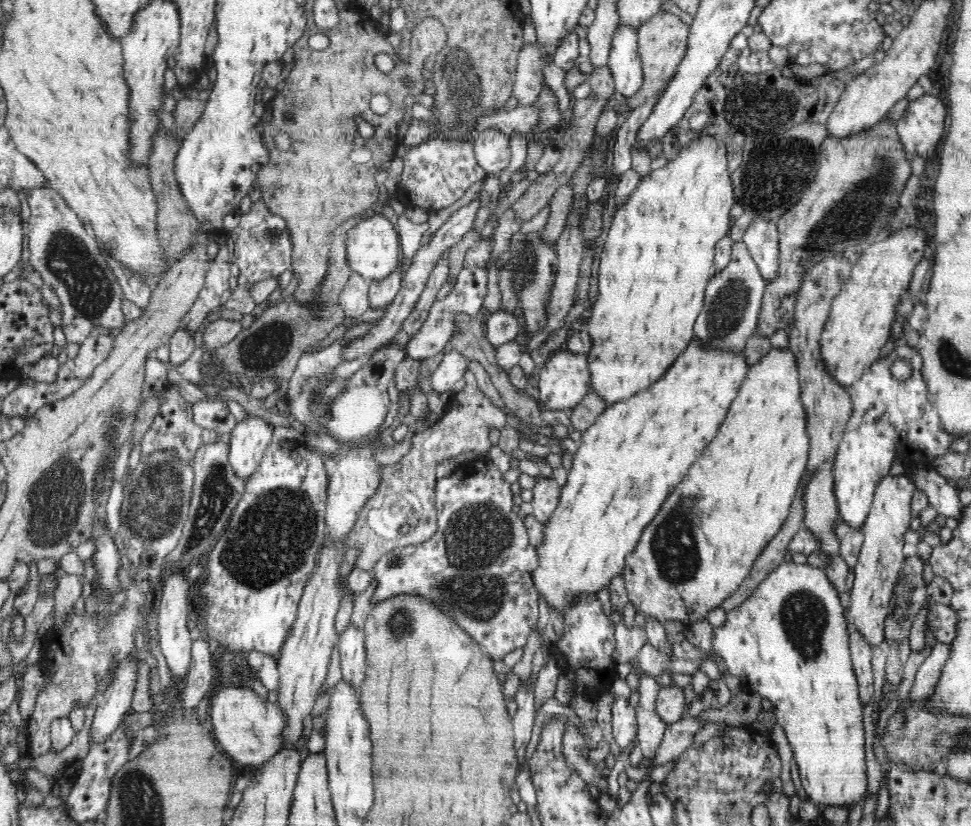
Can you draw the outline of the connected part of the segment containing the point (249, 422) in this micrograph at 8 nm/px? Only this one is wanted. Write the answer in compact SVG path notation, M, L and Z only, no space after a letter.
M249 413L244 421L236 423L230 432L229 462L238 477L248 480L256 474L265 450L273 441L274 428L272 423Z

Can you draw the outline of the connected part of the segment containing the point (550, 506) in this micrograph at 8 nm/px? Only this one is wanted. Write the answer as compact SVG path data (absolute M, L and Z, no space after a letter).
M536 477L536 486L532 489L534 499L532 500L533 516L543 526L552 517L552 512L558 507L561 496L561 487L554 478Z

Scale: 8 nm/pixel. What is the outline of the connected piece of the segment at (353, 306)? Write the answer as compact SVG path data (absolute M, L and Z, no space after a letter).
M352 273L339 296L339 305L347 316L359 317L369 308L370 282Z

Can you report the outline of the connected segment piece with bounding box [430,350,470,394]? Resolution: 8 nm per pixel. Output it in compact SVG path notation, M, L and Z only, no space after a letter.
M445 350L442 361L431 375L430 387L439 394L452 390L456 381L460 380L467 371L469 361L458 351Z

